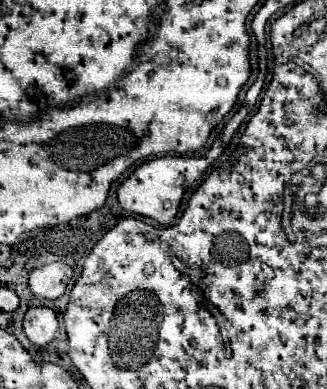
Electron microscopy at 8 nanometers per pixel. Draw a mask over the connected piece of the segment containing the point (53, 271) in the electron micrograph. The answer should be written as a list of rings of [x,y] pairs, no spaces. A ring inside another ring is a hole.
[[[52,262],[32,270],[28,278],[28,286],[34,296],[54,300],[66,292],[70,278],[72,278],[72,268],[68,264]]]

